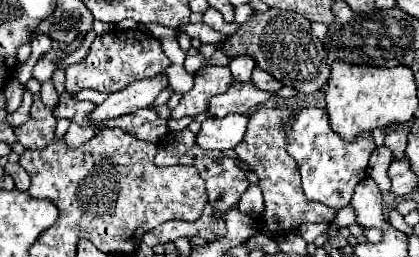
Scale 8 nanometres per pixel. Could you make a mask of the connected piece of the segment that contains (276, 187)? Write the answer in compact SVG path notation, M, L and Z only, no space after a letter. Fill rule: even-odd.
M258 109L248 123L246 135L236 145L236 155L252 167L252 171L260 179L260 189L264 193L264 213L260 217L260 231L272 233L274 237L284 235L288 231L296 231L302 223L330 223L336 217L334 209L328 209L326 205L320 205L316 201L308 201L304 197L302 185L300 185L300 173L296 169L296 161L288 157L286 153L286 141L284 141L284 123L292 119L290 109Z

